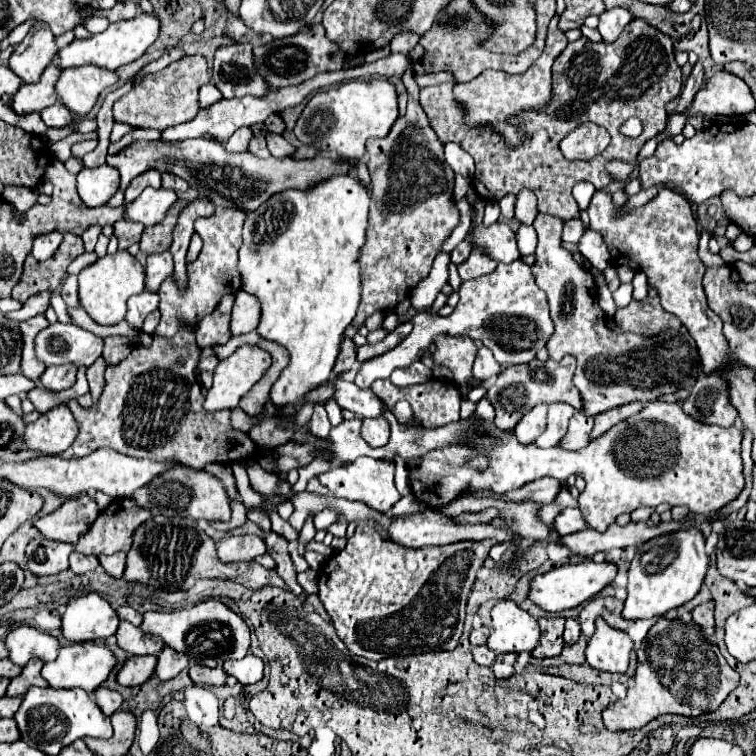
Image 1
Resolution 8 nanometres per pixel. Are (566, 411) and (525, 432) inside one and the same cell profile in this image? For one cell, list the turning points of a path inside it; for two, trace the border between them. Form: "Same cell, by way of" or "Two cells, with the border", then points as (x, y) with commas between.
Two cells, with the border (535, 443), (537, 441), (537, 438), (545, 431), (547, 423), (548, 405)

